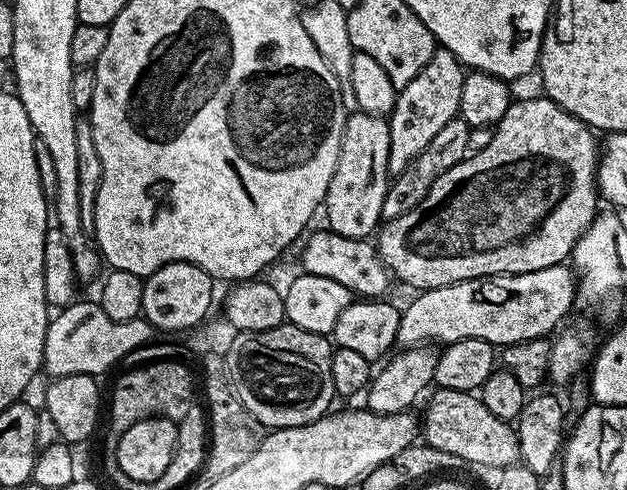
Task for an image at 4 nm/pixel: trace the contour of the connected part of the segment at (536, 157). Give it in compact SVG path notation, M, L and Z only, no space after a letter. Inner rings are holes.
M547 97L540 98L521 99L518 103L517 100L510 102L507 113L503 113L503 117L497 123L495 130L490 134L494 135L486 141L485 148L482 151L474 150L466 155L464 161L459 165L447 169L447 173L443 173L443 177L439 177L431 185L431 189L427 189L427 197L423 197L423 201L419 201L419 205L415 205L415 209L388 220L376 232L375 246L377 254L380 255L381 262L384 263L385 268L388 269L390 276L394 280L402 279L407 286L417 287L413 289L430 291L436 287L446 287L452 283L467 281L468 279L482 279L488 275L531 273L539 269L564 264L572 256L579 237L583 237L583 233L599 213L599 206L597 207L597 203L599 204L599 192L597 189L599 139L596 139L598 136L595 134L594 128L588 127L583 121L579 121L579 117L567 113L567 109L555 105L555 101L551 101Z

